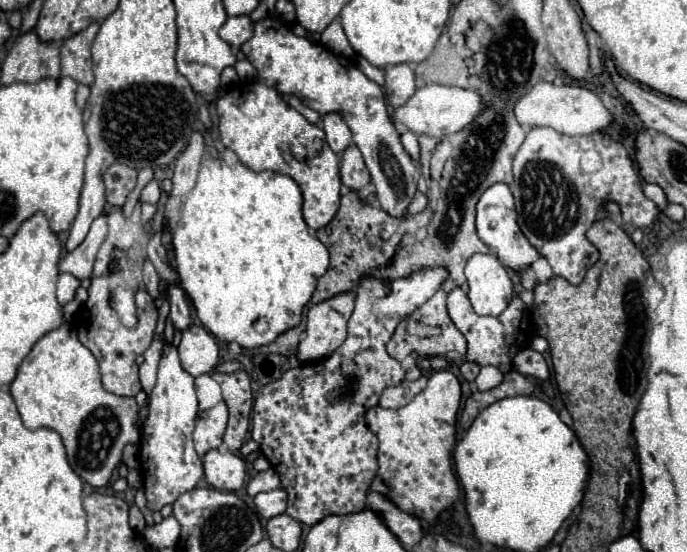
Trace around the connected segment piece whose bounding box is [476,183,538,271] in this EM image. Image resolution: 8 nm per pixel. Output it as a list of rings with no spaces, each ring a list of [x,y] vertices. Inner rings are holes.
[[[494,183],[492,187],[488,187],[482,193],[480,201],[476,203],[476,231],[478,231],[478,237],[488,247],[496,247],[500,251],[500,261],[504,265],[512,267],[514,271],[530,265],[538,257],[538,251],[530,245],[530,241],[524,237],[524,233],[520,231],[520,227],[516,223],[514,197],[506,183]]]

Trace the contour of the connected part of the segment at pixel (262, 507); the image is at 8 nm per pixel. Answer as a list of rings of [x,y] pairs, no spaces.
[[[274,489],[274,491],[268,491],[268,493],[258,493],[254,497],[254,503],[256,503],[256,509],[258,513],[264,517],[264,519],[272,519],[276,515],[282,515],[286,511],[286,493],[284,489]]]

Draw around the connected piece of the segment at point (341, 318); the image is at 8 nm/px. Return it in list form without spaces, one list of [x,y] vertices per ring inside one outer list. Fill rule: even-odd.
[[[338,293],[308,311],[306,337],[298,345],[300,363],[330,357],[346,341],[346,323],[354,309],[354,293]]]

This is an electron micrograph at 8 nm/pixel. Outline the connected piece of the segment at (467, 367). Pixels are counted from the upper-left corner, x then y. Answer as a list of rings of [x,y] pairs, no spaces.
[[[465,361],[464,363],[461,364],[459,370],[460,370],[461,375],[468,382],[471,383],[475,380],[475,378],[479,374],[480,366],[475,363]]]

